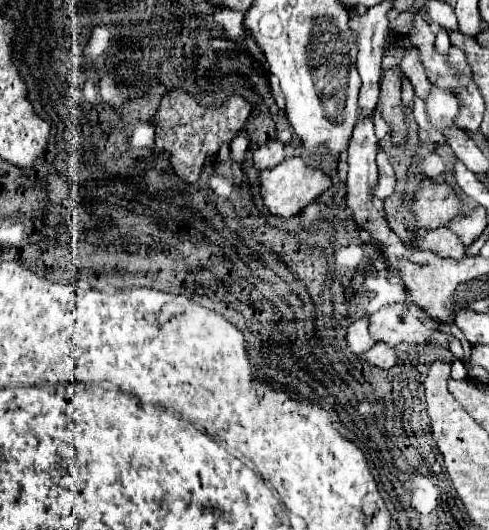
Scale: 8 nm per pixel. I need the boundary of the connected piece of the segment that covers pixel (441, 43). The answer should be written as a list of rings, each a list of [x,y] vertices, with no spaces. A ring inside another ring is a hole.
[[[439,29],[439,31],[437,31],[435,49],[437,49],[441,55],[447,55],[447,53],[449,53],[449,49],[451,49],[451,41],[449,41],[449,33],[447,33],[445,29]]]

